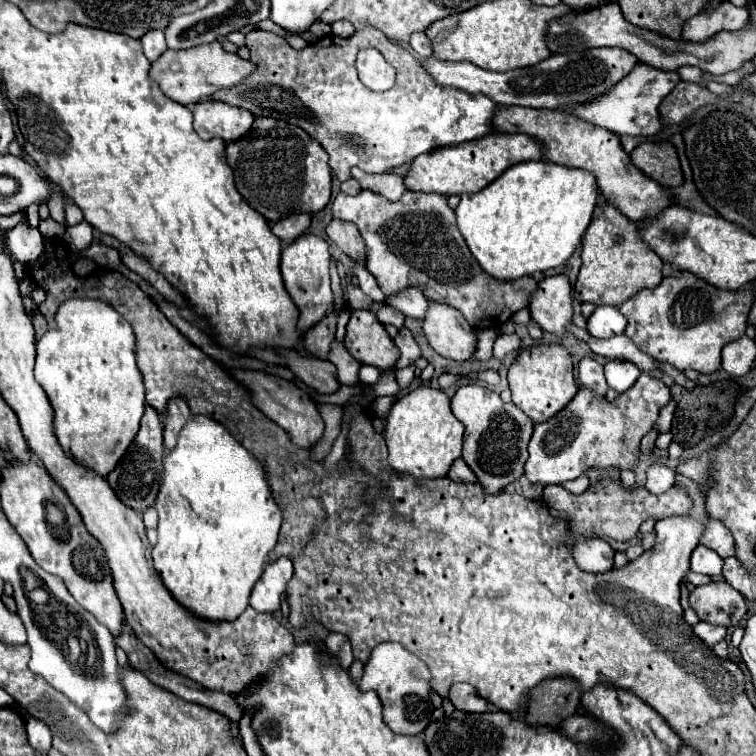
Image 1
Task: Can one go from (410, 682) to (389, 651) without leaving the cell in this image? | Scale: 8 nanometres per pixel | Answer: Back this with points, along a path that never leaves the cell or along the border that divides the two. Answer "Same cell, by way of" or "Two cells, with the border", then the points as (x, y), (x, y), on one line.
Same cell, by way of (396, 667)

